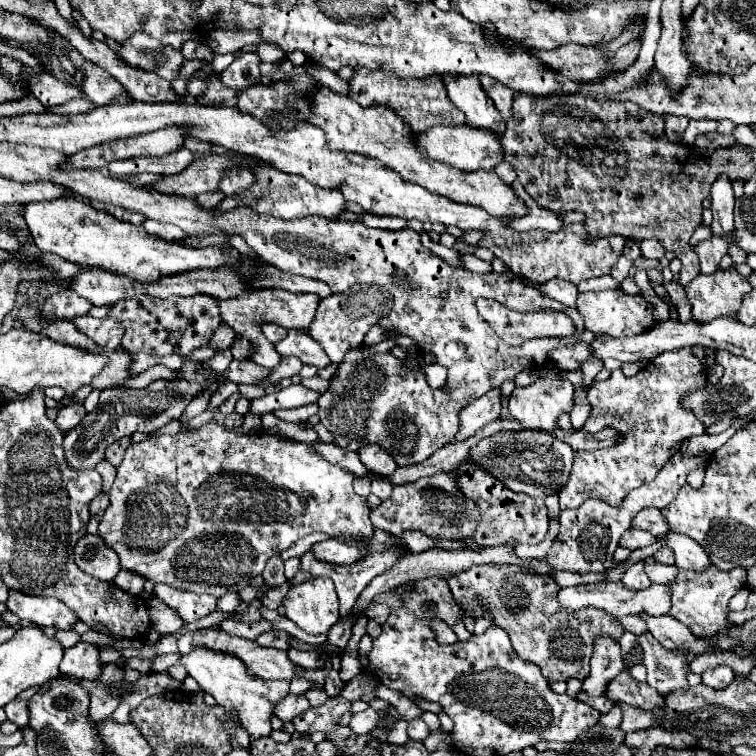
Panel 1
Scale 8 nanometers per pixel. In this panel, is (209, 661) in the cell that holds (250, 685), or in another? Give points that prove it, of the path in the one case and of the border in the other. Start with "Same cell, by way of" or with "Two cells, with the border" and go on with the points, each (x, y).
Same cell, by way of (236, 683)

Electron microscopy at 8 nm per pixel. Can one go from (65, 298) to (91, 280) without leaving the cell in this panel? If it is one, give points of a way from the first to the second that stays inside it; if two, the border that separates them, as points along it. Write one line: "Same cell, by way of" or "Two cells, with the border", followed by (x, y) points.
Two cells, with the border (68, 287), (72, 288), (77, 294), (84, 296), (93, 306)

